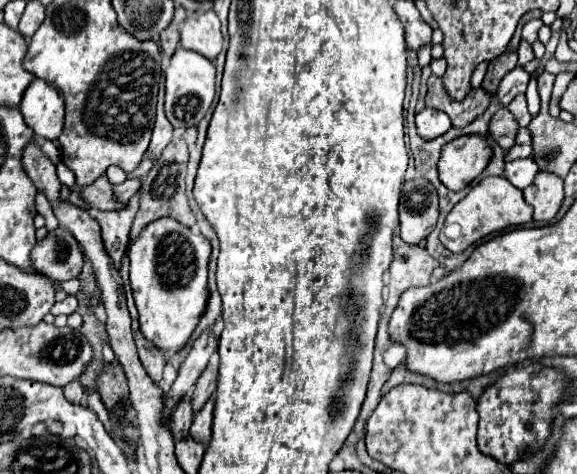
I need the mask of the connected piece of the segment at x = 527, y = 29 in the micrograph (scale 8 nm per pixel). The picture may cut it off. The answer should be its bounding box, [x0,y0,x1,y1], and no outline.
[522,21,542,45]

